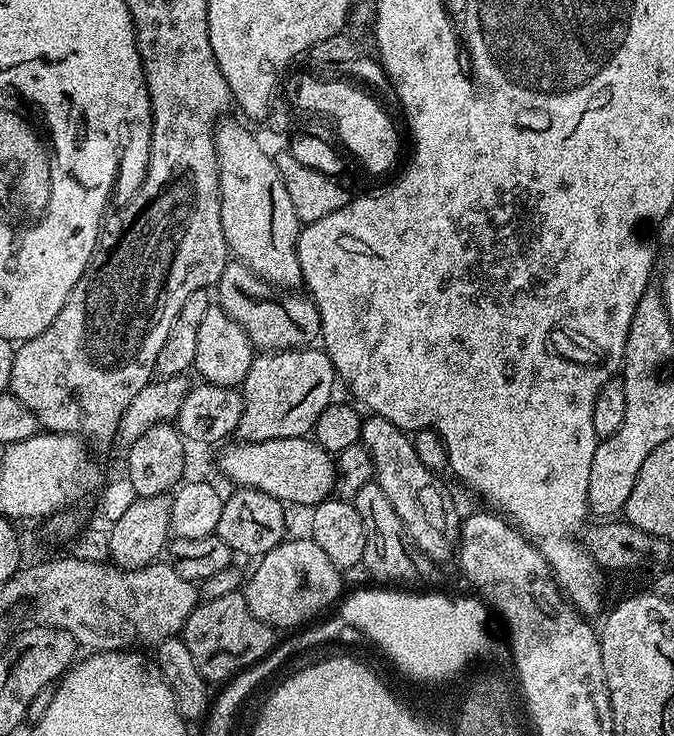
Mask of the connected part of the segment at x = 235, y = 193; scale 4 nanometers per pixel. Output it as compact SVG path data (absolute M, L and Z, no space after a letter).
M228 119L217 120L214 130L214 150L218 158L218 182L220 183L220 217L222 234L226 234L228 251L239 263L245 264L251 272L261 276L267 284L275 284L277 288L285 290L299 289L304 279L302 270L298 266L296 243L300 237L302 225L298 214L294 214L290 194L286 194L286 186L282 186L282 178L276 169L275 159L264 153L264 148L256 141L255 134L247 128L249 125Z

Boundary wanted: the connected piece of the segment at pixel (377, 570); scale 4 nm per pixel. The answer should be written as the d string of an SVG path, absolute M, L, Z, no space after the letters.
M375 482L362 486L362 490L358 490L354 497L354 503L366 530L366 550L362 568L376 579L373 581L384 586L399 586L404 590L427 589L431 585L428 583L436 576L434 562L410 543L405 526L394 510L393 503L382 492L382 487Z

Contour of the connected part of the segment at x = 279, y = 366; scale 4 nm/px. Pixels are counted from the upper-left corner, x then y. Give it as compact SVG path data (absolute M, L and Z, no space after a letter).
M316 346L285 348L283 352L261 351L253 355L252 365L242 385L244 405L235 435L241 441L266 442L270 438L308 436L318 422L318 414L333 403L332 387L338 377L328 353Z

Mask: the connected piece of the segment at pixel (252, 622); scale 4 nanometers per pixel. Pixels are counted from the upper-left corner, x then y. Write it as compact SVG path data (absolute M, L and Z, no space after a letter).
M231 592L222 594L222 598L197 603L184 623L182 639L186 642L186 650L190 650L190 655L194 657L194 666L198 666L205 680L227 682L237 672L268 655L278 643L278 632L271 624L250 614L244 595Z

